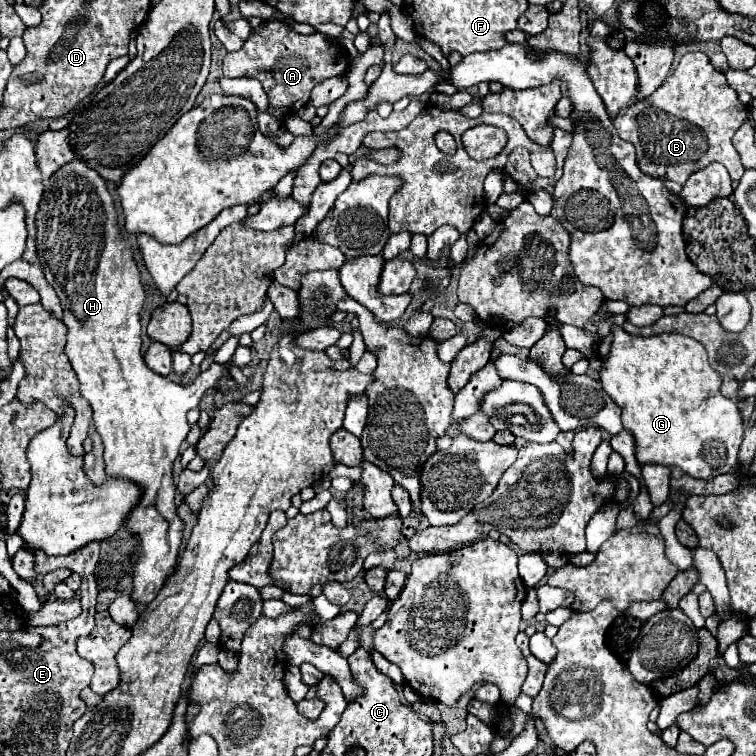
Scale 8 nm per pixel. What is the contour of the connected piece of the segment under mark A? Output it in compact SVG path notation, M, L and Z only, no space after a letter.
M267 22L263 28L255 30L247 38L241 50L229 52L223 58L225 76L257 78L269 96L269 108L285 114L295 114L303 104L309 102L313 86L317 86L325 78L345 74L347 66L349 66L349 54L341 44L337 46L319 32L311 36L297 34L281 22Z

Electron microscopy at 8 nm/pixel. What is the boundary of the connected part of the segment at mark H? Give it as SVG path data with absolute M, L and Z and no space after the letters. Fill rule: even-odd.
M79 160L63 166L61 172L55 172L55 178L45 182L43 204L39 206L37 212L37 252L41 260L41 270L63 304L65 312L63 322L69 330L65 354L69 356L73 370L79 374L81 396L93 408L93 422L105 446L105 472L109 478L125 478L141 488L141 500L125 518L125 526L129 532L133 532L135 538L131 600L137 606L145 606L155 598L155 594L163 588L163 584L173 576L177 568L185 522L179 518L175 506L173 464L179 456L181 442L191 430L185 414L187 410L195 408L201 402L205 390L213 388L217 380L225 372L229 372L231 366L243 368L251 362L251 346L237 344L237 350L233 352L229 362L225 364L213 362L209 370L201 372L189 386L181 386L147 368L141 356L141 326L139 326L139 310L145 300L141 276L135 266L129 244L119 234L113 198L107 192L105 180ZM147 584L153 584L155 592L147 594Z

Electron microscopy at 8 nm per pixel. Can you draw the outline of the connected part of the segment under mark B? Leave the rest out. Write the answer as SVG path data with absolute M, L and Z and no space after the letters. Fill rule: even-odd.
M689 52L655 94L627 106L619 112L613 124L619 136L637 148L637 164L641 172L653 178L683 184L691 172L705 168L711 162L719 162L737 184L745 168L741 166L731 138L747 120L747 114L747 106L737 100L737 92L727 84L725 74L713 68L707 54ZM649 106L667 114L651 114Z

